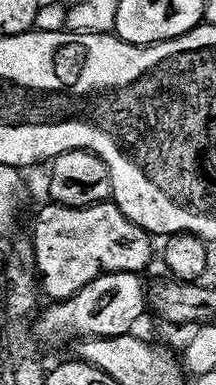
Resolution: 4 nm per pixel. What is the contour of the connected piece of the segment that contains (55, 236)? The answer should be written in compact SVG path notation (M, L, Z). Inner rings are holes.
M46 202L46 207L37 211L37 220L33 223L31 238L33 240L35 257L37 258L37 274L39 287L45 291L53 301L69 299L83 285L87 285L100 275L107 275L111 271L144 272L144 267L153 259L153 243L150 232L139 225L135 225L117 208L116 203L92 203L90 207L64 207L61 203Z

